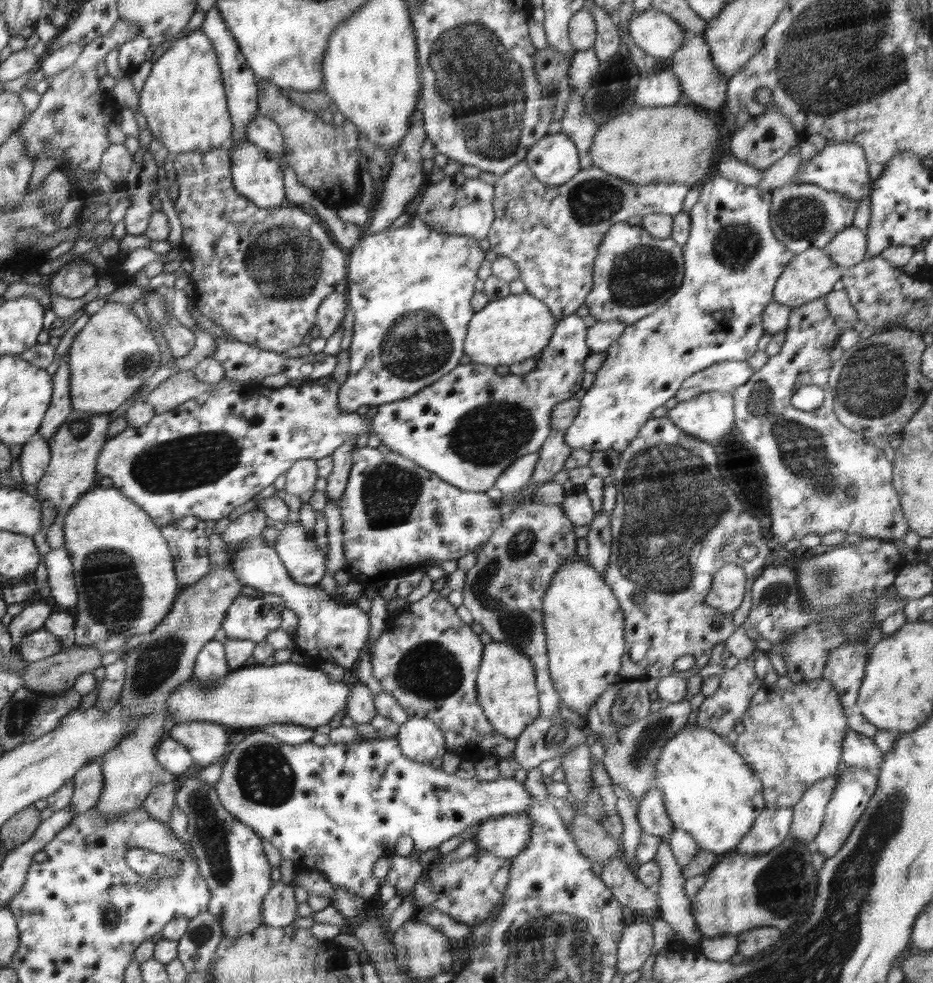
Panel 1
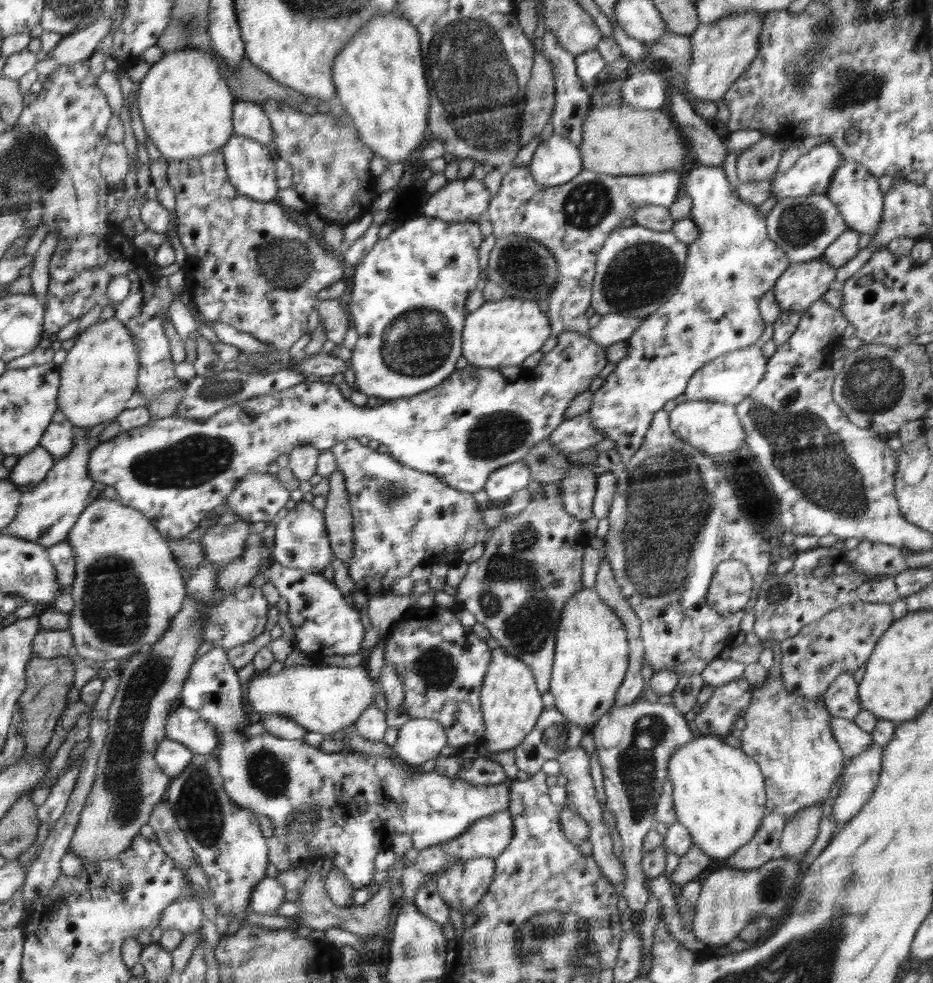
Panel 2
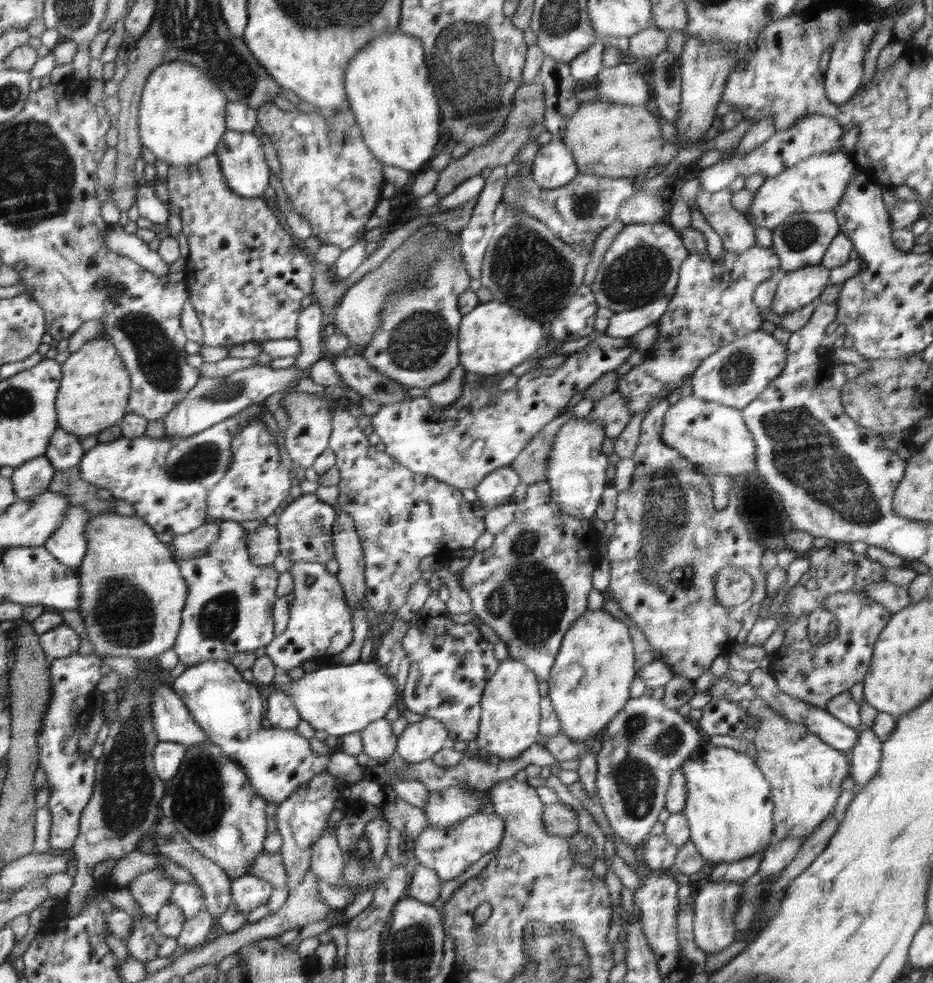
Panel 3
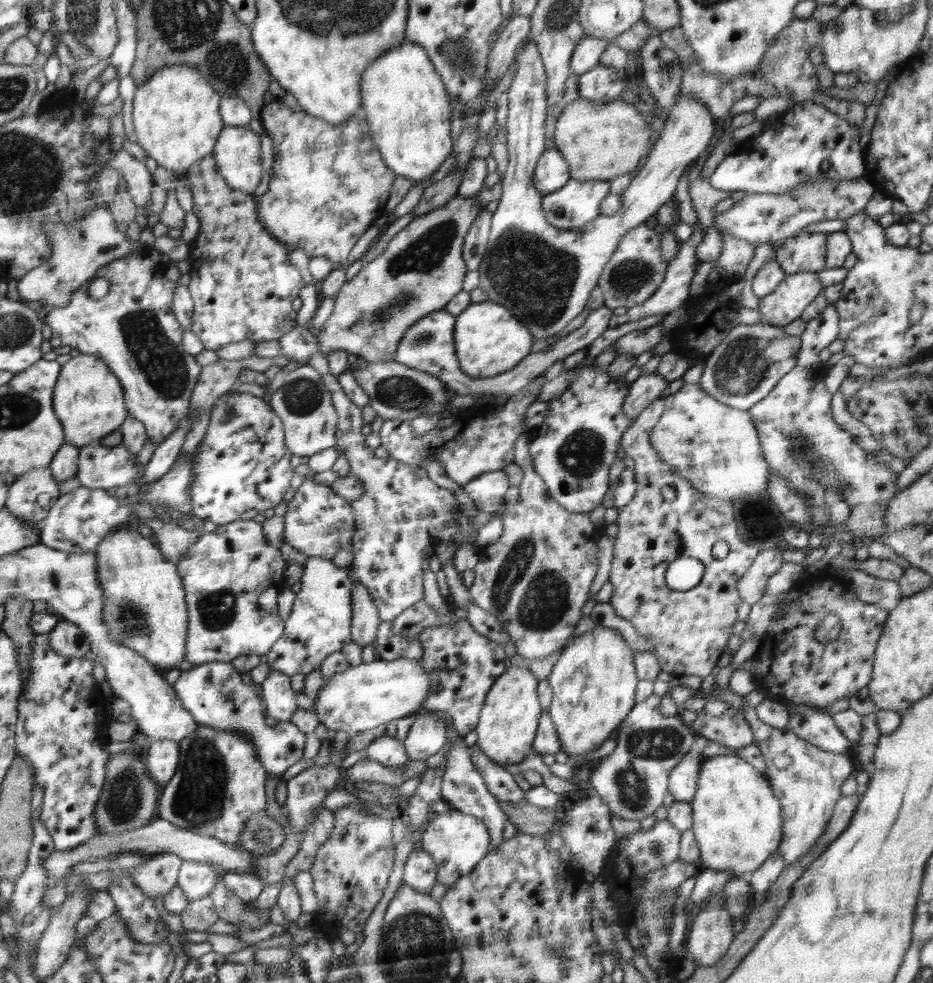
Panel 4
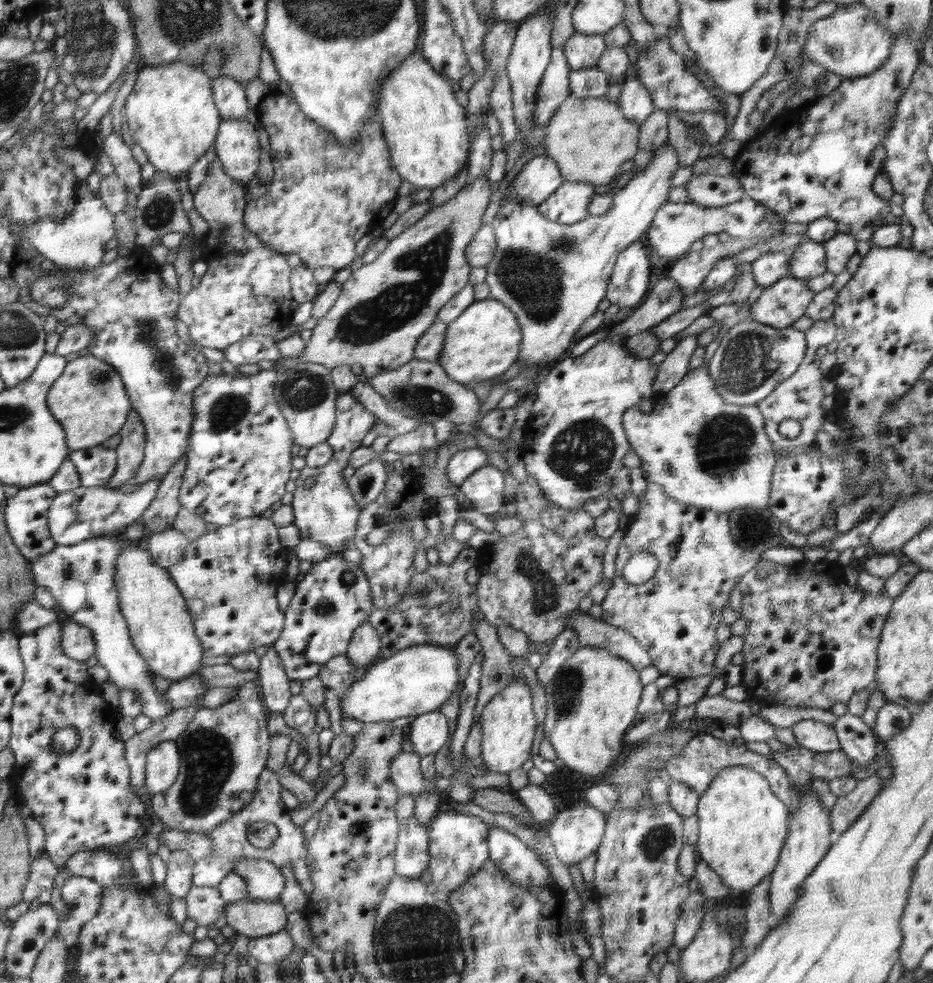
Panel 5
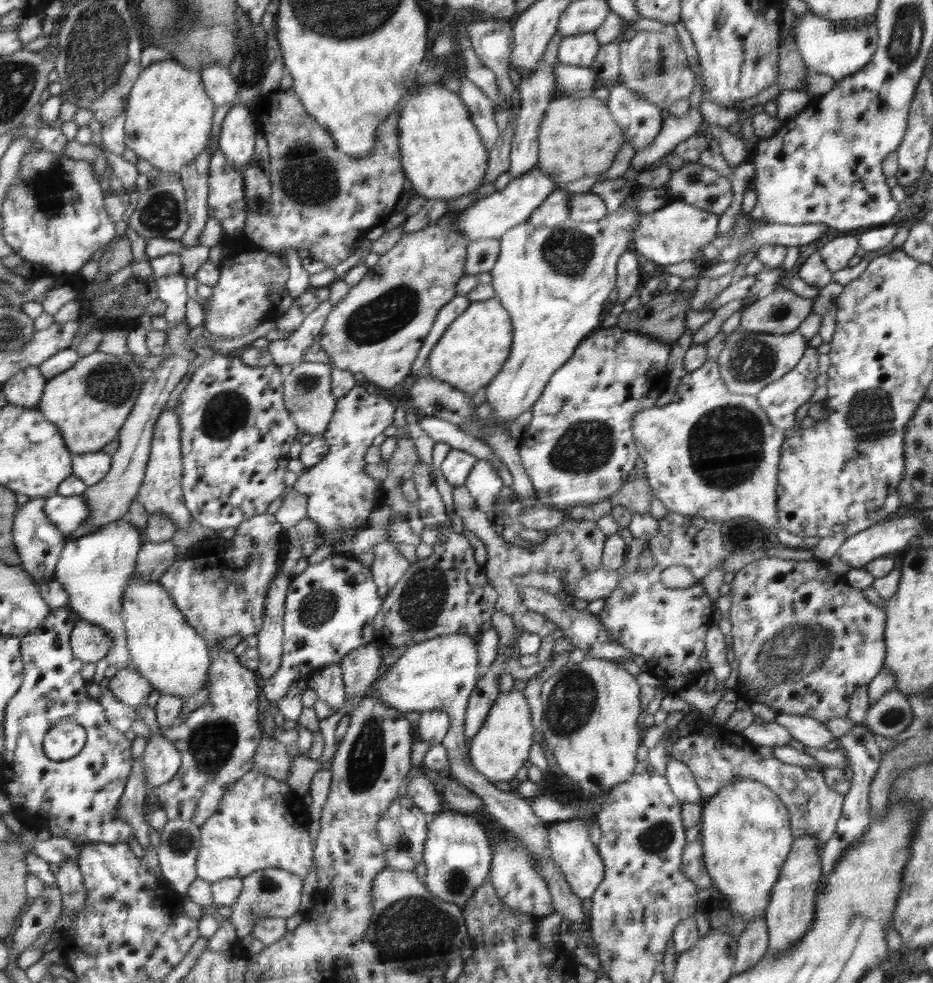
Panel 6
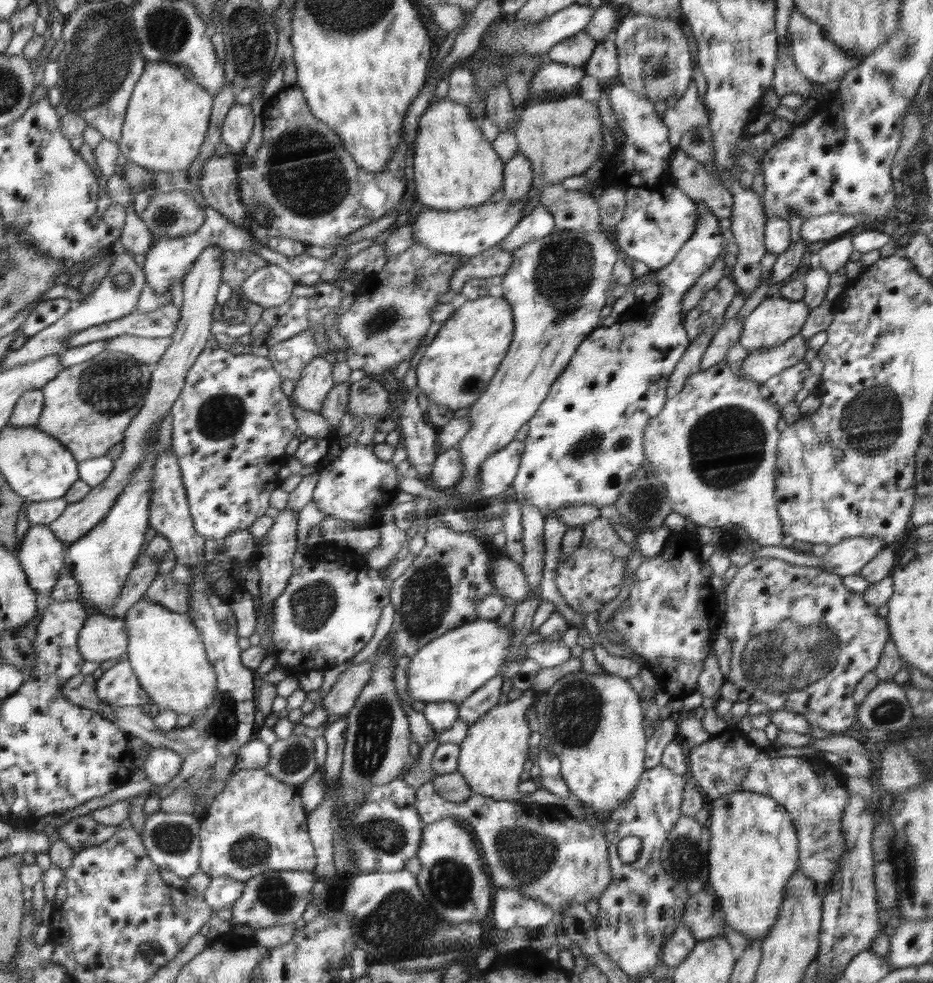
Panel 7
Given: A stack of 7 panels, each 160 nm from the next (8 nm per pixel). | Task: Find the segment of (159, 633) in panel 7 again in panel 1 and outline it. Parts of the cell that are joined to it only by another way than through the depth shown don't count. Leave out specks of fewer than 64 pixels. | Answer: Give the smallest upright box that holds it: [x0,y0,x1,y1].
[64,486,178,654]

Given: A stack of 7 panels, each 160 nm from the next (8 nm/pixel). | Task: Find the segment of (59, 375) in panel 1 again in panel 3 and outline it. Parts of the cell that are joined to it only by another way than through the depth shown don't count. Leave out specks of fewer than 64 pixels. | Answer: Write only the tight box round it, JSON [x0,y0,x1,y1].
[45,428,84,470]

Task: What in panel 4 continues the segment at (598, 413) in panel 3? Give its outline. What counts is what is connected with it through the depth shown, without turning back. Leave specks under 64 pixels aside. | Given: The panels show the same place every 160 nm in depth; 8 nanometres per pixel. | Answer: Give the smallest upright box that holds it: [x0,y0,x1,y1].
[622,371,669,418]

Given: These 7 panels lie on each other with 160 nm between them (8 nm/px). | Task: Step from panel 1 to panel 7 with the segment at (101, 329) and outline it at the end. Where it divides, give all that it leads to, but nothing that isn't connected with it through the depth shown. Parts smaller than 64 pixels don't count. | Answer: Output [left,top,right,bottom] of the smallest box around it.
[36,351,155,462]

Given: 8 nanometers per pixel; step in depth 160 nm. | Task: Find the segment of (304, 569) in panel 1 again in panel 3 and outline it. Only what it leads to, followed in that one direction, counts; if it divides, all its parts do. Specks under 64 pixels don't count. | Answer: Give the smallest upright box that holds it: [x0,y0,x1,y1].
[277,493,337,564]

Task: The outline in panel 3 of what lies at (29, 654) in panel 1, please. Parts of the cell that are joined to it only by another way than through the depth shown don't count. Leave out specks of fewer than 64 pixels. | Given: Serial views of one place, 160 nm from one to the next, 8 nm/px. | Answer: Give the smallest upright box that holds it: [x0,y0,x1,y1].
[41,624,80,661]

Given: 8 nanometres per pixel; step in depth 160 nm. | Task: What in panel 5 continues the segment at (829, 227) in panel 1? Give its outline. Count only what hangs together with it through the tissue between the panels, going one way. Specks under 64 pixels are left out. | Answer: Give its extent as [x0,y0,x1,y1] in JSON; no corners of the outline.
[790,243,827,279]

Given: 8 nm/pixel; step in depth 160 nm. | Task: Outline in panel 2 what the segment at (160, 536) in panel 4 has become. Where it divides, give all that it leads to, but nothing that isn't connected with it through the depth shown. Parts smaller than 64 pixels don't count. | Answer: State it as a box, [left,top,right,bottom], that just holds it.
[200,518,252,567]

